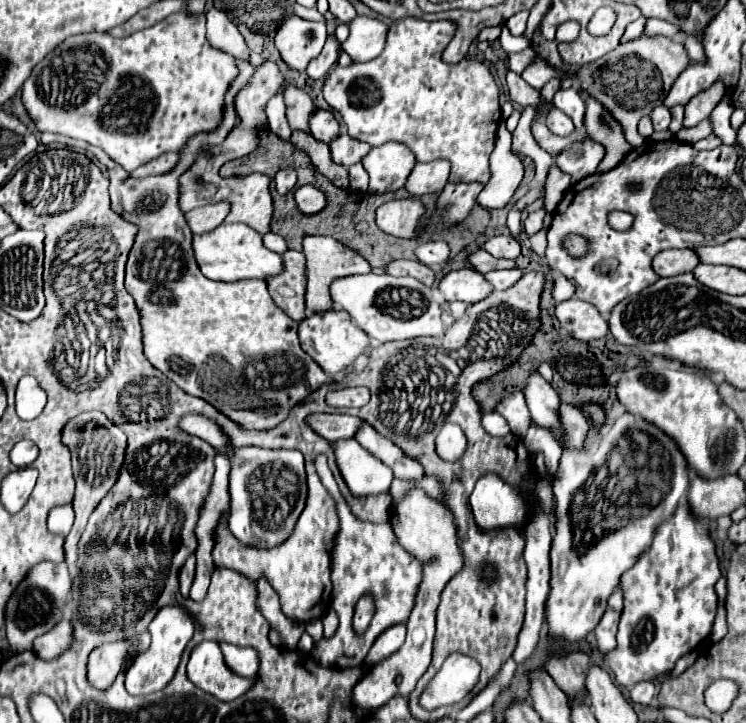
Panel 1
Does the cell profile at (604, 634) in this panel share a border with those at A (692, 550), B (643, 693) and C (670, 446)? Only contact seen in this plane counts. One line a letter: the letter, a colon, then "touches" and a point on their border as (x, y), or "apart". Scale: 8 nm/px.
A: touches (615, 635)
B: apart
C: touches (601, 618)

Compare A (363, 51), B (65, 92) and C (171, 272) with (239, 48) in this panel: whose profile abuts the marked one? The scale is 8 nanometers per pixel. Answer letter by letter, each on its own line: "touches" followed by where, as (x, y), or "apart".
A: apart
B: touches (209, 41)
C: touches (242, 58)

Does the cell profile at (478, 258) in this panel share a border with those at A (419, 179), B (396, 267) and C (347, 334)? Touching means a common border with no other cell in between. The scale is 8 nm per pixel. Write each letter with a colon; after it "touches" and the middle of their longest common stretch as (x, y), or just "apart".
A: apart
B: apart
C: apart

